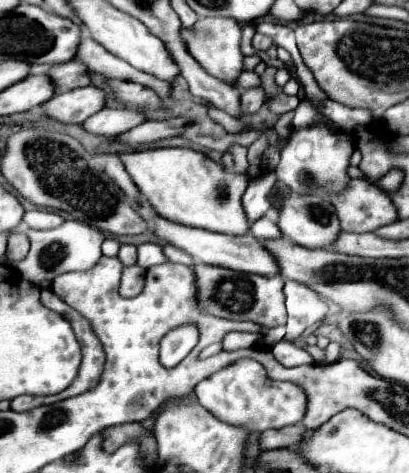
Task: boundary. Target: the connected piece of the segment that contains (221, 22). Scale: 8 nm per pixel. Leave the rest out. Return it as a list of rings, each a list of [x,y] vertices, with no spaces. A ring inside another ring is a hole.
[[[205,17],[199,19],[191,29],[181,29],[181,35],[187,43],[189,53],[193,55],[193,59],[213,77],[223,79],[225,83],[233,85],[233,81],[237,79],[239,71],[243,71],[243,53],[239,49],[239,41],[241,41],[241,25],[235,19],[227,19],[227,17]]]

